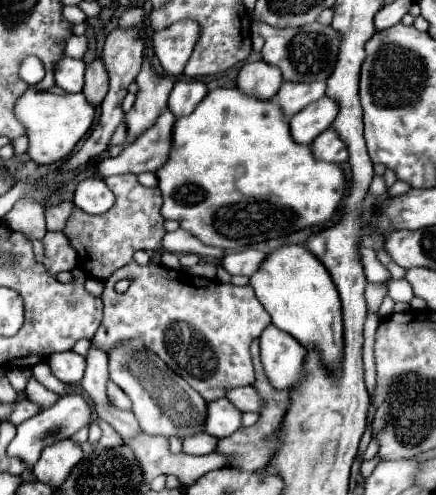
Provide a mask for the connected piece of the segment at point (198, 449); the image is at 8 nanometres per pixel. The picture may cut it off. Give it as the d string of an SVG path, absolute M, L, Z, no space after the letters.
M200 433L200 435L194 435L190 439L184 439L182 451L190 453L190 455L208 455L208 453L216 451L216 445L218 445L216 437L210 437L208 433Z

